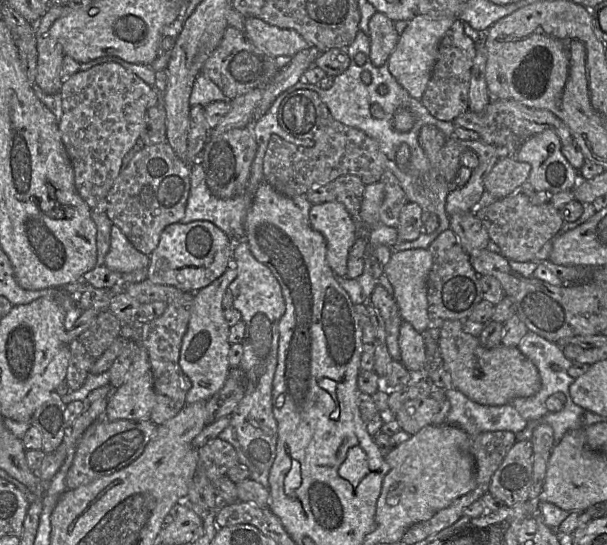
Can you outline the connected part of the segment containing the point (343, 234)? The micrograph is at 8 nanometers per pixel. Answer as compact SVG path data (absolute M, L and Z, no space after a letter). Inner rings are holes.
M324 202L312 204L309 224L326 240L326 261L329 267L336 275L347 277L349 251L359 237L356 220L343 204Z

